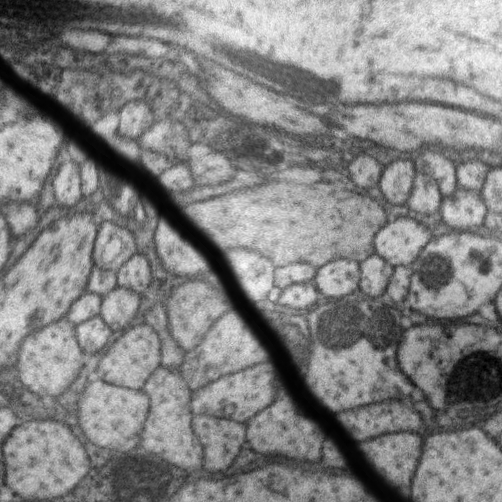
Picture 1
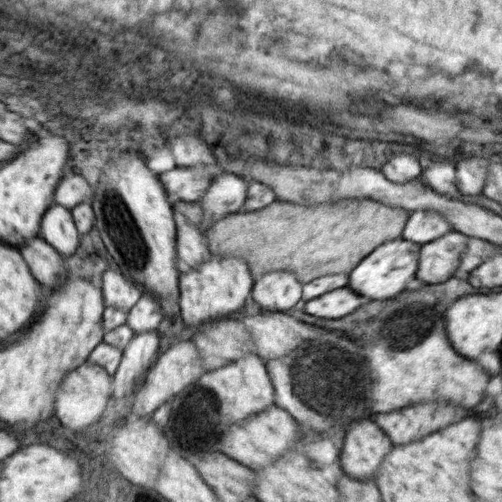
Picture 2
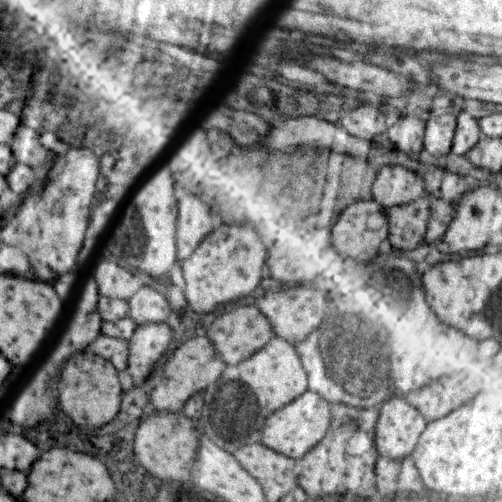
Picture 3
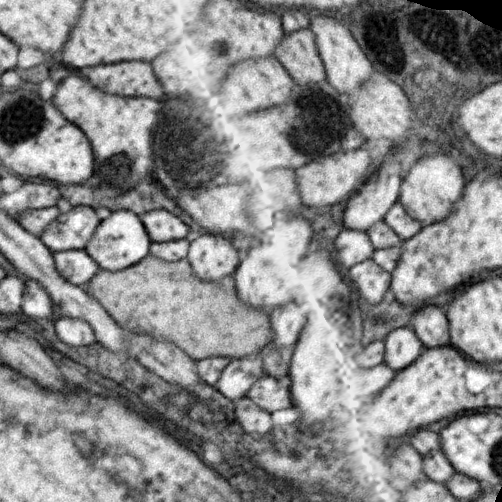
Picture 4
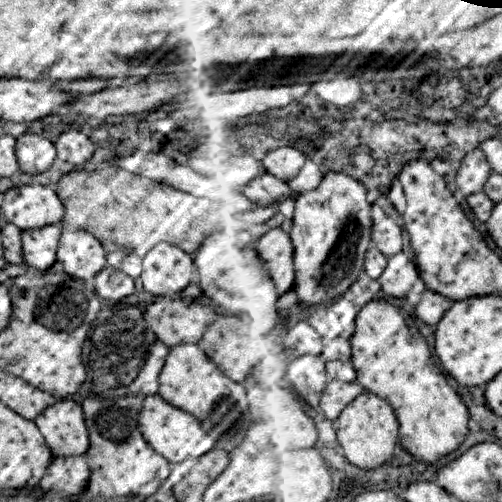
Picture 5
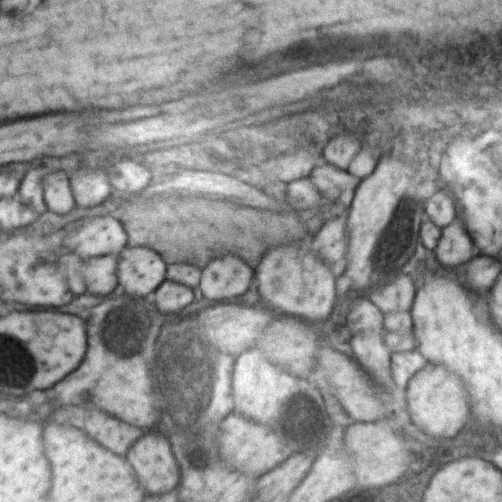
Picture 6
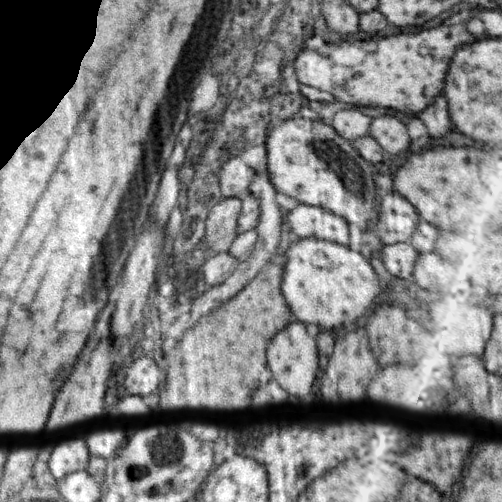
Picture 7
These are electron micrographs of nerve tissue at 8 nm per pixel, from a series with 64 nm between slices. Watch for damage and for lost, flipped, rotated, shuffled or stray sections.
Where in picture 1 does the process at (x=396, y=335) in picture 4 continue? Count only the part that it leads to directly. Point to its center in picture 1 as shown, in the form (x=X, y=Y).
(x=67, y=186)

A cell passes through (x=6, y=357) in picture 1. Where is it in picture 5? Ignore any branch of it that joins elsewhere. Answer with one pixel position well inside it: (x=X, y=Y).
(x=391, y=358)

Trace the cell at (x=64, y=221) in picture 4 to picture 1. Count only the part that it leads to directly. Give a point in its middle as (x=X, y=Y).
(x=374, y=273)

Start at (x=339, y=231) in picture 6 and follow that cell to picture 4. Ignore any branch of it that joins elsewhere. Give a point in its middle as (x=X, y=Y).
(x=288, y=318)

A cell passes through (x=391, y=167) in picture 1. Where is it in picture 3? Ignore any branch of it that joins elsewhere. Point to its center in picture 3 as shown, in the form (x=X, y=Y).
(x=407, y=136)

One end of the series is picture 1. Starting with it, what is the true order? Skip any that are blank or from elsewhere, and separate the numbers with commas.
1, 7, 5, 6, 3, 2, 4

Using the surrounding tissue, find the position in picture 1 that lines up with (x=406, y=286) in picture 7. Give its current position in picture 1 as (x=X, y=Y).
(x=149, y=299)

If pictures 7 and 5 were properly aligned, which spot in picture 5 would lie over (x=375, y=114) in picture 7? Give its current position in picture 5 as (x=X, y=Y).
(x=408, y=251)

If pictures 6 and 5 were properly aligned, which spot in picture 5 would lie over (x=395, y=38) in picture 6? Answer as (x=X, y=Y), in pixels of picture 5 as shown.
(x=358, y=59)

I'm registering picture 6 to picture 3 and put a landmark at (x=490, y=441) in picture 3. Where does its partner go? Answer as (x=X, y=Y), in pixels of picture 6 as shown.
(x=62, y=476)

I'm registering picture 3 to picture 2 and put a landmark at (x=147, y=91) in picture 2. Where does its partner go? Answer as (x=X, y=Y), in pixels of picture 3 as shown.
(x=154, y=94)

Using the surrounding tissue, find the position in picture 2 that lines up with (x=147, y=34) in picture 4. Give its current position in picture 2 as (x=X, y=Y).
(x=405, y=473)

